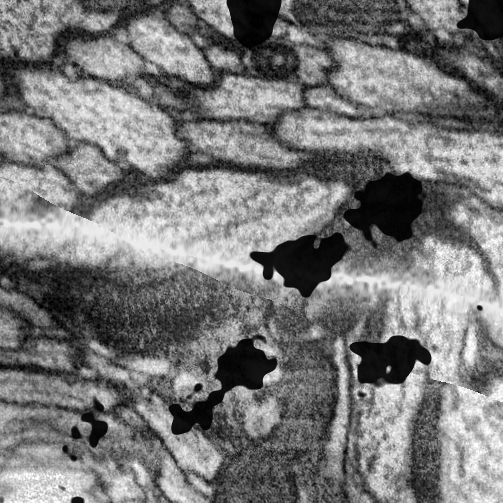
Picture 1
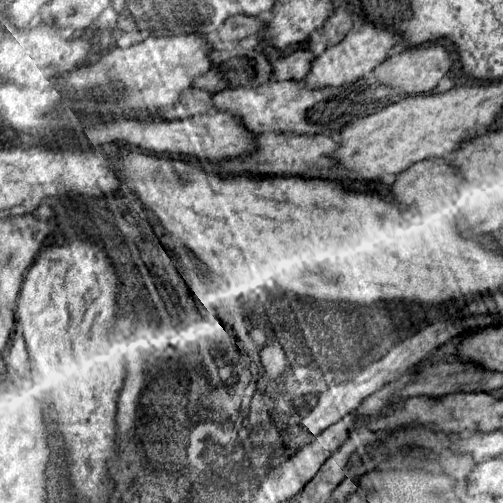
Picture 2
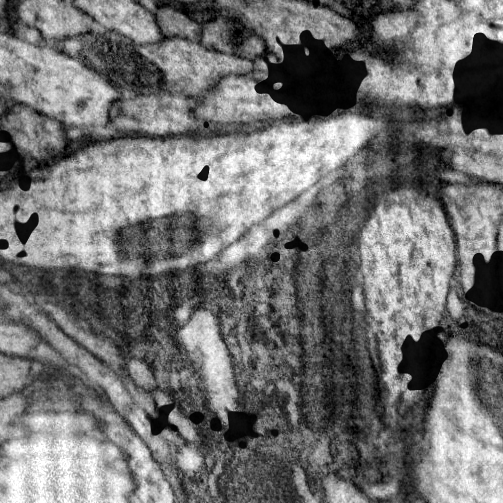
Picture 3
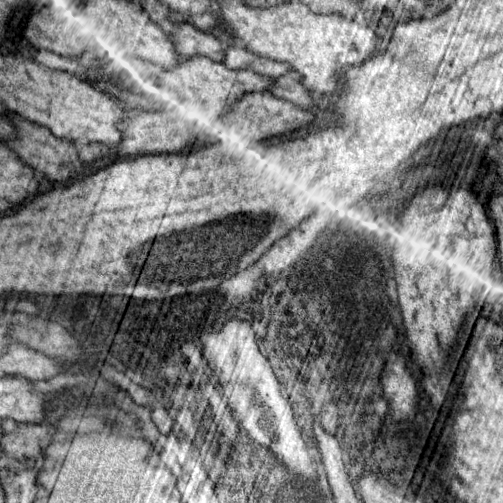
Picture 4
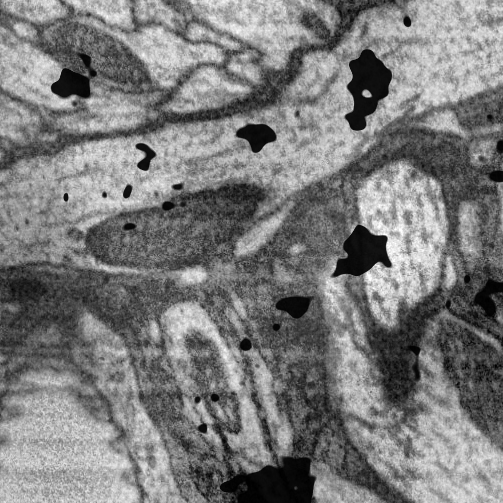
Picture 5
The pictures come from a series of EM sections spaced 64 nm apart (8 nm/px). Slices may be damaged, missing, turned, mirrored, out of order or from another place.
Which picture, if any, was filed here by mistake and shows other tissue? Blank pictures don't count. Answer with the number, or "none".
none

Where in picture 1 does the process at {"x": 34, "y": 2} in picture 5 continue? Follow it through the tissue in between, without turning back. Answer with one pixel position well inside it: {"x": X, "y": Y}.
{"x": 102, "y": 57}

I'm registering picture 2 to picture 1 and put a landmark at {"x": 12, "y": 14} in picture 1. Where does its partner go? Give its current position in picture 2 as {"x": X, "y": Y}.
{"x": 497, "y": 38}

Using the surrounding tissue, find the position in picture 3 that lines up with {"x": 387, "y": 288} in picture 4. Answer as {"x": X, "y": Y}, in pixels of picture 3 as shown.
{"x": 353, "y": 282}

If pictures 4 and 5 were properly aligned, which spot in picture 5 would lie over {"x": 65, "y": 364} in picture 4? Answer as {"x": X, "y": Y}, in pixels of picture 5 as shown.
{"x": 27, "y": 338}

